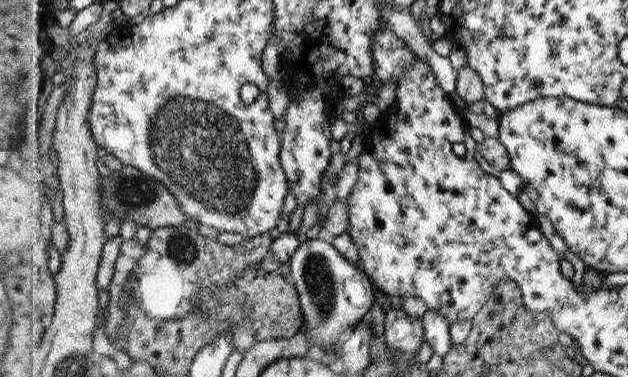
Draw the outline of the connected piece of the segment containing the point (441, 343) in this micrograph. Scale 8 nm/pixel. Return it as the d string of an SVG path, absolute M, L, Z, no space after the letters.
M428 309L422 315L422 319L425 341L428 342L433 353L438 353L442 357L448 355L453 343L452 338L450 338L449 322L446 321L446 317L440 315L438 311Z

